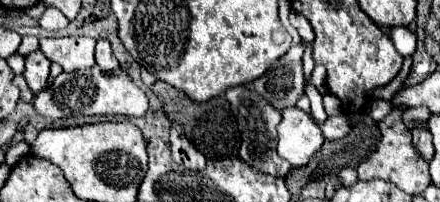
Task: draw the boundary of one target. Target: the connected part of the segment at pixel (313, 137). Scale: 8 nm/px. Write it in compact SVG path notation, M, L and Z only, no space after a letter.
M287 107L281 115L283 119L277 125L277 153L293 167L299 167L321 149L325 137L313 117L299 107Z

